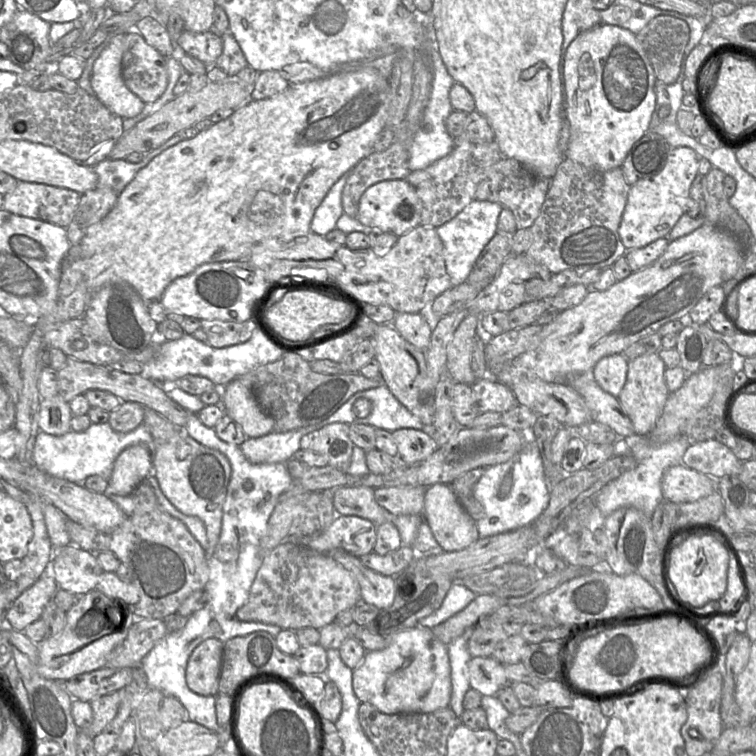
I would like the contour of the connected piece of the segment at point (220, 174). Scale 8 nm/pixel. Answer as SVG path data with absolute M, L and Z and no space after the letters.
M360 66L349 71L336 72L330 76L290 84L286 90L270 98L250 100L235 109L231 116L218 123L212 123L207 130L198 132L193 138L185 139L164 150L149 164L139 170L133 180L118 195L116 205L98 223L88 227L79 244L71 246L66 260L75 263L93 293L112 282L129 284L146 302L160 300L167 286L176 278L188 275L205 263L222 261L248 261L253 247L266 238L291 242L310 232L314 212L321 204L332 185L344 174L348 174L363 158L373 152L377 135L386 128L390 86L388 76L372 66Z

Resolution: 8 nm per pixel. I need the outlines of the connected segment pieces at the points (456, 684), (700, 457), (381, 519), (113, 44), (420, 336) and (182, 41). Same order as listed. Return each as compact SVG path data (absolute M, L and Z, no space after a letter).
M468 628L461 636L447 645L452 683L449 707L458 717L460 717L464 712L464 696L471 688L469 682L468 663L472 659L472 656L468 651L468 640L472 632L473 628Z
M716 439L690 443L681 463L714 479L727 475L739 475L740 461L730 448Z
M339 486L333 493L333 506L336 515L354 515L369 520L376 526L393 521L393 516L380 506L374 497L374 488L367 486Z
M116 33L108 37L108 44L96 59L91 76L95 96L121 118L137 116L145 105L128 89L122 77L122 57L127 49L127 33Z
M396 313L391 325L409 343L422 351L429 346L432 329L422 314Z
M183 30L177 40L181 49L206 65L215 65L222 53L221 37L213 32L192 32Z

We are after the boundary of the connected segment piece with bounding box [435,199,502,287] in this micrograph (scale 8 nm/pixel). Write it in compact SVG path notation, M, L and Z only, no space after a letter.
M473 200L450 221L435 228L443 244L443 256L452 287L465 282L484 247L497 233L502 205L485 200Z

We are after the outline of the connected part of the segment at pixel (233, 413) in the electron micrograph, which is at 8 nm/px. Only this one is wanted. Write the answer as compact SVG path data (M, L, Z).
M248 373L224 387L222 408L224 414L240 424L247 438L262 437L274 431L274 419L260 407Z

